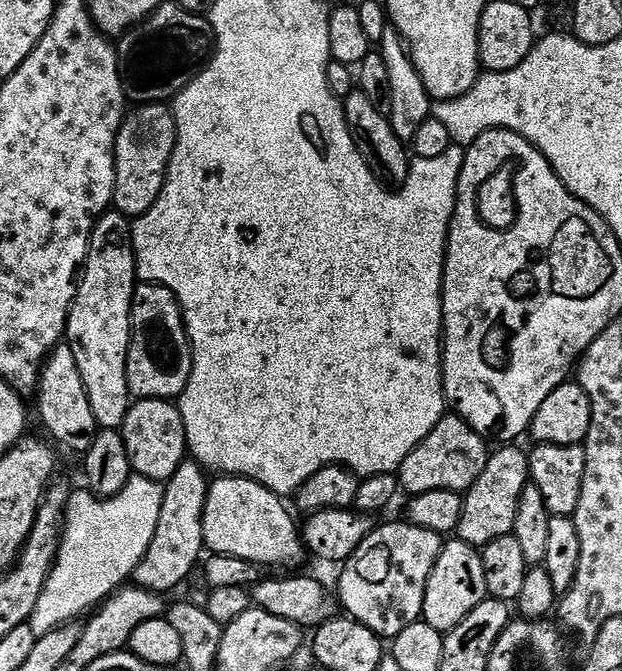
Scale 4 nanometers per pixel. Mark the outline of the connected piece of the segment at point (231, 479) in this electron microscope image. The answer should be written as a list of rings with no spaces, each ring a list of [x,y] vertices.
[[[221,475],[208,486],[204,511],[204,546],[217,556],[233,556],[261,566],[294,564],[306,556],[301,529],[296,528],[283,499],[244,476]]]

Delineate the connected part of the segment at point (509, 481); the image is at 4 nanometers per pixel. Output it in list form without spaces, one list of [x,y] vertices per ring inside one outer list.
[[[500,446],[491,453],[486,462],[486,470],[478,474],[478,482],[463,493],[462,522],[458,522],[455,535],[470,547],[482,550],[490,542],[503,536],[512,535],[514,518],[518,514],[518,502],[522,490],[530,483],[528,475],[528,452],[520,446]]]

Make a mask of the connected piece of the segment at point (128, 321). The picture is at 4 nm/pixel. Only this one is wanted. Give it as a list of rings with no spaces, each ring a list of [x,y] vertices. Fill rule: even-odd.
[[[109,210],[97,220],[95,228],[92,229],[92,244],[88,248],[88,258],[83,265],[82,275],[78,280],[76,300],[73,302],[72,309],[68,315],[68,331],[66,333],[66,343],[70,346],[70,350],[74,350],[74,358],[78,362],[78,370],[82,370],[82,382],[86,382],[86,394],[90,398],[90,407],[94,409],[94,418],[96,419],[97,425],[104,430],[119,429],[121,425],[123,425],[130,407],[126,366],[128,365],[128,347],[132,341],[132,299],[134,298],[134,290],[136,289],[137,283],[136,255],[132,249],[132,220],[127,216],[123,216],[120,212]]]

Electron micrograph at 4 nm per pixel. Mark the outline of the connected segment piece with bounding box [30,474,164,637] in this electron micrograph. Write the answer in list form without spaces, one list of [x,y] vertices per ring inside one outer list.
[[[134,474],[118,495],[103,498],[91,490],[83,491],[73,491],[71,499],[68,500],[68,508],[64,512],[64,537],[60,539],[60,549],[56,555],[52,573],[44,584],[42,598],[38,598],[38,602],[30,612],[30,623],[37,637],[50,634],[50,630],[60,628],[63,624],[73,623],[80,618],[76,616],[83,617],[91,613],[117,591],[127,581],[124,579],[127,576],[129,579],[139,564],[144,561],[144,555],[150,550],[154,532],[162,514],[164,484],[159,480]]]

